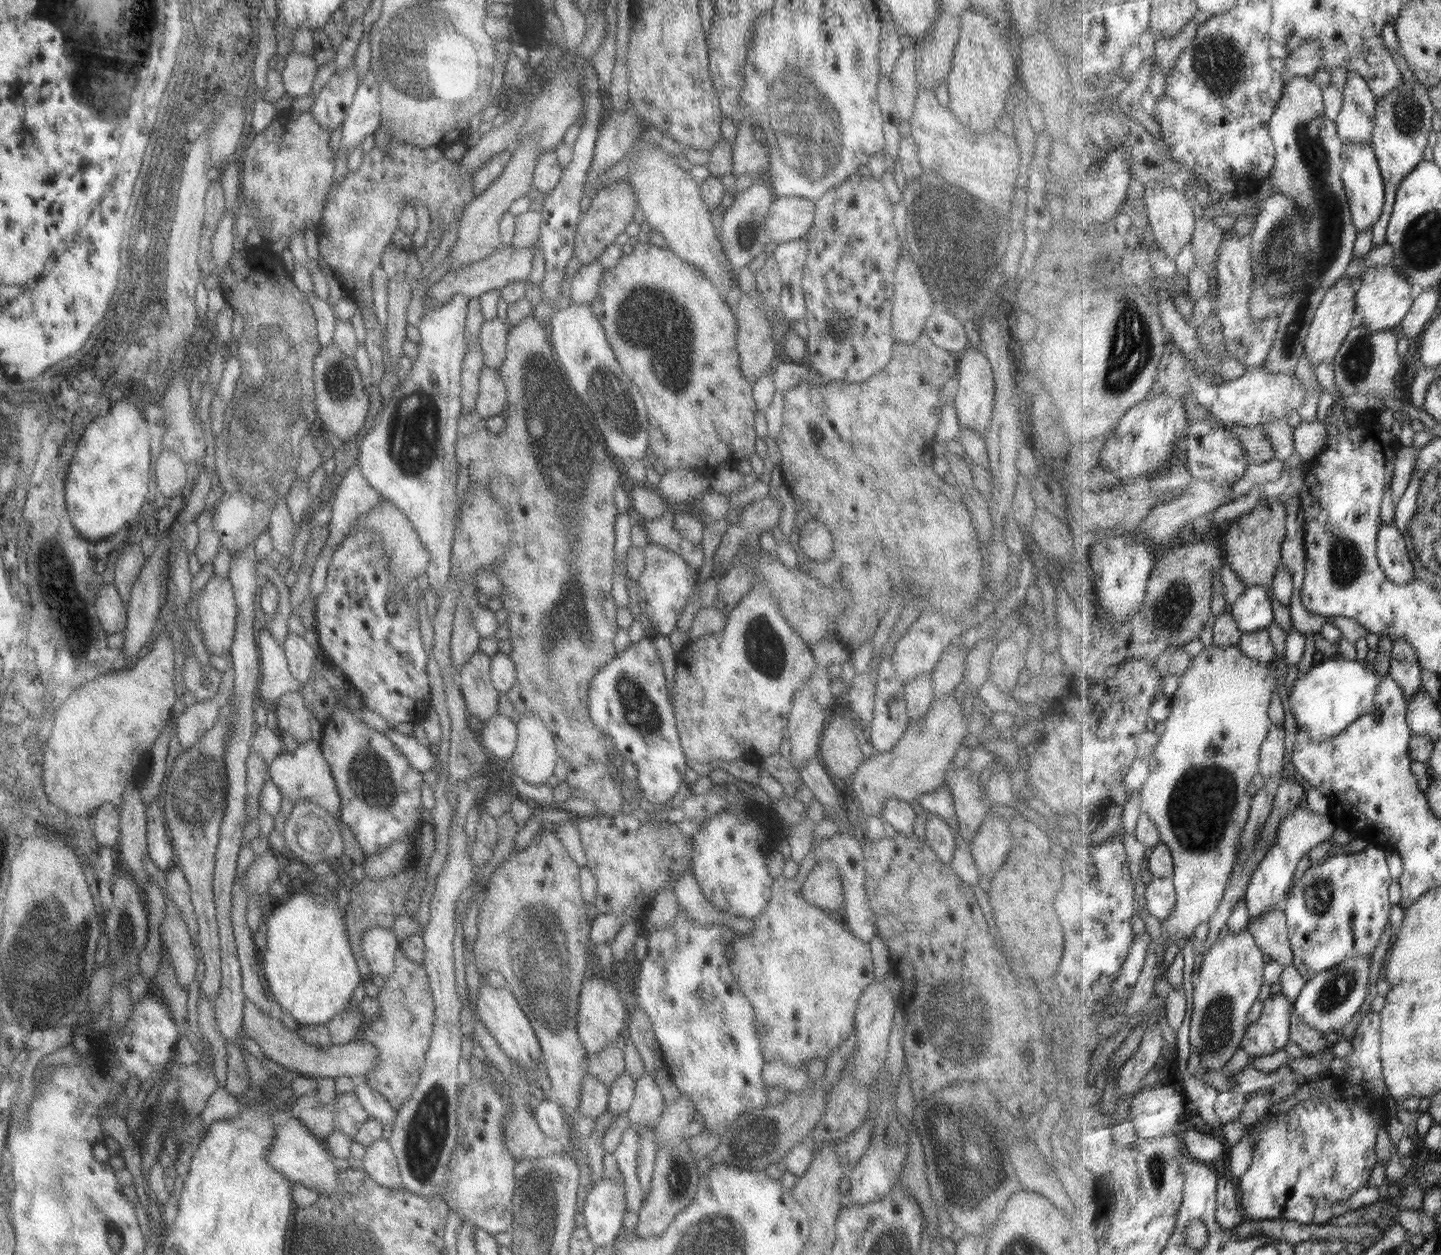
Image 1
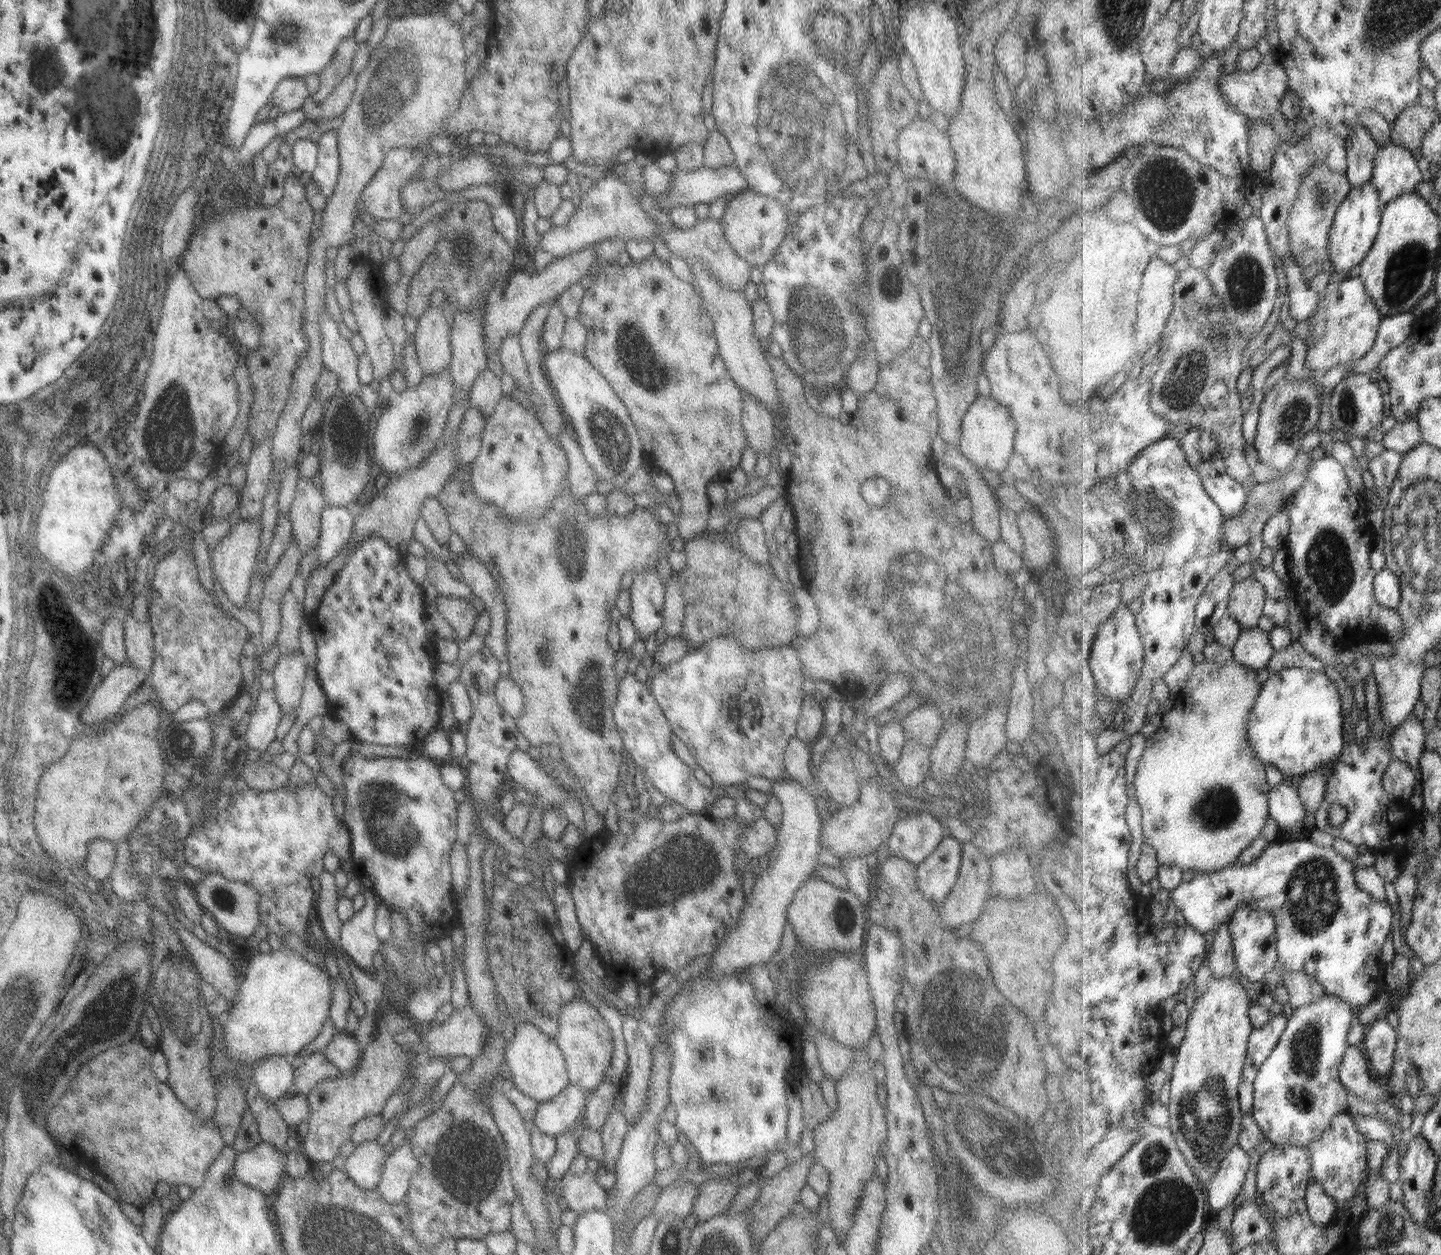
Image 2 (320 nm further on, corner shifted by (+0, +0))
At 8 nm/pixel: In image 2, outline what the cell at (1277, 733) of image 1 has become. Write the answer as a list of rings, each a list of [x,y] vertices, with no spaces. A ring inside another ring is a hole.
[[[1286,780],[1278,786],[1270,786],[1270,816],[1281,830],[1296,828],[1307,818],[1307,809],[1303,804],[1298,788],[1293,788]]]

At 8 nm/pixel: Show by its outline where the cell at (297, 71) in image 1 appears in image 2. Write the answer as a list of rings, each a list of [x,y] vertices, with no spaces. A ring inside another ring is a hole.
[[[283,78],[271,94],[269,108],[279,113],[289,113],[302,108],[303,102],[310,93],[301,78]]]

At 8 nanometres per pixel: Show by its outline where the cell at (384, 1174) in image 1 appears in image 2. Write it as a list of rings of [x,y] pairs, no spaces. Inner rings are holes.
[[[375,1140],[355,1145],[354,1151],[344,1158],[342,1170],[353,1185],[362,1190],[374,1190],[380,1181],[385,1152]]]

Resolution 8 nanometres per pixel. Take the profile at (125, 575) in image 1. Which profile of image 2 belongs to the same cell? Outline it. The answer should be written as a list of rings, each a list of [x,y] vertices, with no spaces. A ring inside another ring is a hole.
[[[130,607],[126,619],[123,620],[123,626],[126,660],[142,674],[142,683],[148,684],[153,660],[152,632],[149,623],[137,623]]]

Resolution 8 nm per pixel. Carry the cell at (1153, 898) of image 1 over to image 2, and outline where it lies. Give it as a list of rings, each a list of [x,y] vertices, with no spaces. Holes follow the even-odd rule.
[[[1294,839],[1292,842],[1275,842],[1271,843],[1271,846],[1265,850],[1265,854],[1259,857],[1255,862],[1242,863],[1237,861],[1234,865],[1227,866],[1226,869],[1217,869],[1215,872],[1199,873],[1194,876],[1190,881],[1183,881],[1177,890],[1171,890],[1169,892],[1173,903],[1180,910],[1182,915],[1186,918],[1189,925],[1194,926],[1197,932],[1203,935],[1210,936],[1214,930],[1217,930],[1228,918],[1233,917],[1234,914],[1240,909],[1240,904],[1248,904],[1251,908],[1259,912],[1270,912],[1276,920],[1276,930],[1278,933],[1278,968],[1283,972],[1294,972],[1295,970],[1305,971],[1310,974],[1315,980],[1318,980],[1326,990],[1326,994],[1332,994],[1333,996],[1340,996],[1344,998],[1351,1008],[1354,1008],[1354,1014],[1359,1014],[1361,1010],[1365,1010],[1371,1000],[1377,996],[1377,992],[1381,990],[1381,982],[1384,979],[1384,970],[1381,970],[1379,966],[1379,960],[1381,958],[1381,952],[1383,952],[1383,944],[1387,942],[1389,938],[1389,932],[1393,928],[1393,908],[1389,905],[1388,901],[1375,902],[1373,896],[1364,892],[1357,886],[1355,882],[1355,866],[1351,859],[1343,857],[1335,848],[1321,848],[1317,846],[1315,842],[1311,840],[1298,840]]]

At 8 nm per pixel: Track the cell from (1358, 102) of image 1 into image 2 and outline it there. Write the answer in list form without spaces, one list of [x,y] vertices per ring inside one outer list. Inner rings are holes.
[[[1359,126],[1355,130],[1351,129],[1349,137],[1346,138],[1348,156],[1347,166],[1344,168],[1352,187],[1371,182],[1375,171],[1375,158],[1380,148],[1367,128]]]

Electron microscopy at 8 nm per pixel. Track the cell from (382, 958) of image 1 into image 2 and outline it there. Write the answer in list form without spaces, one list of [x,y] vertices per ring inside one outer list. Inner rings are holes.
[[[369,889],[361,892],[364,904],[349,920],[341,923],[339,946],[359,968],[372,968],[371,958],[380,949],[383,938],[378,934],[374,922],[375,896]]]

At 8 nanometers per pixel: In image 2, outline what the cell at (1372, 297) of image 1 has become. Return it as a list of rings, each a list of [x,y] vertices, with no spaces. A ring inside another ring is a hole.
[[[1345,278],[1335,288],[1323,291],[1324,297],[1319,300],[1317,308],[1308,318],[1310,322],[1310,335],[1306,338],[1306,358],[1304,370],[1316,375],[1324,375],[1325,372],[1343,365],[1353,365],[1361,360],[1369,350],[1374,347],[1379,325],[1384,320],[1379,307],[1372,296],[1366,291],[1365,281],[1362,278]]]

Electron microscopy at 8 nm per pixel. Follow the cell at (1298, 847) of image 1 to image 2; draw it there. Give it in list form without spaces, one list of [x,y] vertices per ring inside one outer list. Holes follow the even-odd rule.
[[[1240,904],[1240,909],[1234,914],[1230,920],[1230,933],[1233,939],[1233,948],[1236,956],[1236,968],[1245,976],[1245,982],[1253,990],[1257,987],[1265,989],[1262,984],[1263,978],[1267,976],[1267,972],[1271,972],[1273,968],[1278,968],[1278,933],[1276,930],[1275,917],[1270,912],[1259,912],[1248,904]]]

